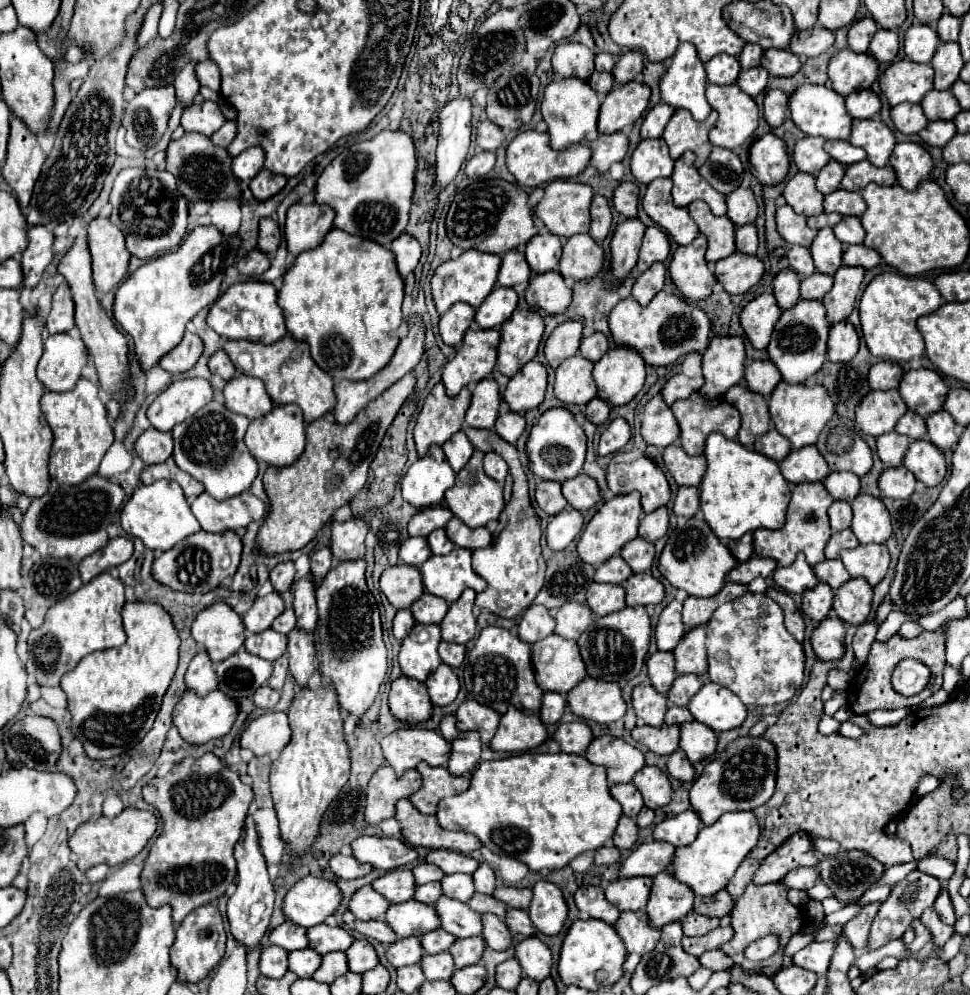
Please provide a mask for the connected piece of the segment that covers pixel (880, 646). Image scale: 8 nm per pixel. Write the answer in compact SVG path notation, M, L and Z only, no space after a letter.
M937 629L937 631L923 631L921 635L917 635L915 639L903 639L903 637L891 637L885 643L873 641L871 645L871 653L867 663L859 669L859 673L855 675L855 679L851 679L851 685L847 689L847 703L851 707L853 713L861 715L861 713L871 713L877 709L901 709L901 707L915 707L921 705L925 699L915 699L915 697L903 697L899 693L895 693L893 685L891 685L891 675L895 671L895 667L903 661L903 659L917 659L921 663L925 663L931 669L933 677L941 677L943 669L945 669L945 629Z

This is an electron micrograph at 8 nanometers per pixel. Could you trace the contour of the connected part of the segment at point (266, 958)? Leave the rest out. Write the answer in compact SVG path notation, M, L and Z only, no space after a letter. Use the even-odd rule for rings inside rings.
M269 945L261 951L261 961L259 961L259 971L265 977L283 977L287 973L287 957L289 951L277 947L277 945Z

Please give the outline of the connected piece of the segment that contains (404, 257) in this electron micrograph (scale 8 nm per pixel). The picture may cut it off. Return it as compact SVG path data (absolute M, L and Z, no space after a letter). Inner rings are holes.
M403 233L399 235L393 245L391 245L391 251L395 253L395 259L397 259L397 269L403 277L407 277L409 273L415 271L417 263L419 263L419 257L421 257L421 245L417 239L413 239L411 235Z

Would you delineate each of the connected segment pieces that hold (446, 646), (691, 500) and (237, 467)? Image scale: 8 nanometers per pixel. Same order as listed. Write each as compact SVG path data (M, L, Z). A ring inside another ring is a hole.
M445 641L439 643L439 657L441 657L443 663L447 663L451 667L460 667L465 661L466 652L465 645L445 643Z
M679 487L673 513L677 517L687 517L691 519L699 509L699 489L697 487Z
M211 401L203 409L199 409L193 417L185 419L173 429L175 463L189 473L193 479L205 485L205 491L215 499L229 499L243 491L247 491L257 477L257 461L245 449L243 435L249 427L249 419L237 413L231 413L223 405Z

